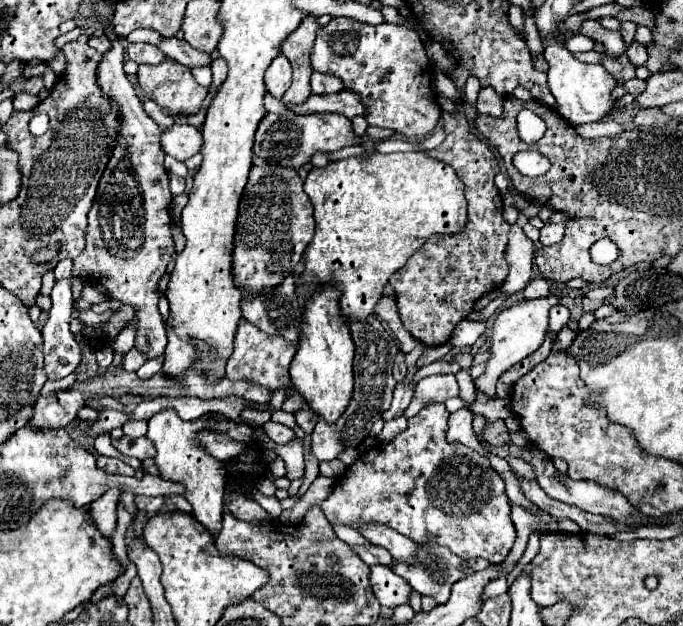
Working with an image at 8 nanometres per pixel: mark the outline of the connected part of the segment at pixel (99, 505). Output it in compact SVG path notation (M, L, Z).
M114 488L108 494L104 494L100 500L96 500L96 504L90 504L94 522L100 528L100 532L104 532L106 538L110 538L116 528L116 498L118 498L118 494L120 494L120 490Z

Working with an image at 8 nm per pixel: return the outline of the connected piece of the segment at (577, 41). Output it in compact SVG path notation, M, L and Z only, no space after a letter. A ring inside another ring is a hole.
M576 34L572 38L568 38L564 42L564 46L570 50L570 52L590 52L594 48L594 40L590 40L588 36L582 36L582 34Z

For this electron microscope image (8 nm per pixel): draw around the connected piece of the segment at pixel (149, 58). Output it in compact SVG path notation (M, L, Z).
M130 44L126 50L128 58L138 64L160 64L166 56L152 44Z

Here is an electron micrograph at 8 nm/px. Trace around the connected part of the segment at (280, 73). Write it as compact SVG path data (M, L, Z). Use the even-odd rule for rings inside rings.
M276 56L274 62L270 64L270 68L266 70L266 88L274 98L282 98L284 92L288 90L288 84L292 82L292 66L288 62L286 56Z

